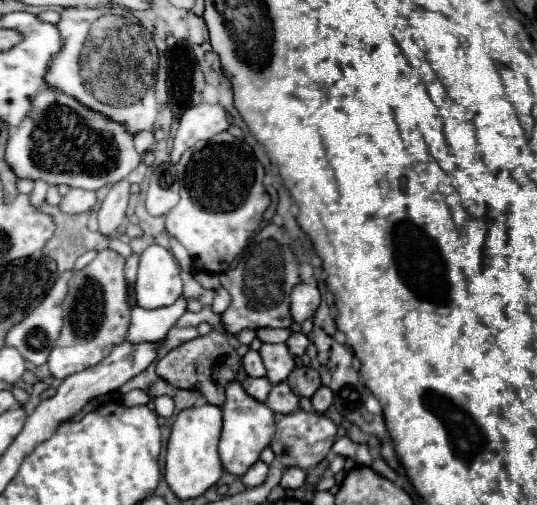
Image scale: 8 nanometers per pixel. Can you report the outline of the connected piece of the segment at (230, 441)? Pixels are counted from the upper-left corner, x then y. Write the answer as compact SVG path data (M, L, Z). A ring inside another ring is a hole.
M239 382L227 386L227 404L223 406L223 434L221 434L221 444L219 444L219 456L225 466L235 476L243 476L257 460L263 448L269 446L271 438L275 434L275 412L249 396Z

